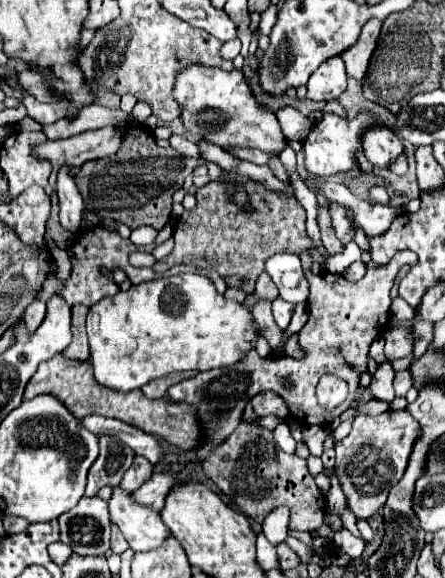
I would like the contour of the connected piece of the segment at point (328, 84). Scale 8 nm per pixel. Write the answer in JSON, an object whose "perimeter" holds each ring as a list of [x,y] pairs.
{"perimeter":[[[334,56],[322,62],[320,68],[308,80],[308,98],[316,102],[328,102],[338,98],[346,90],[346,66],[342,56]]]}

